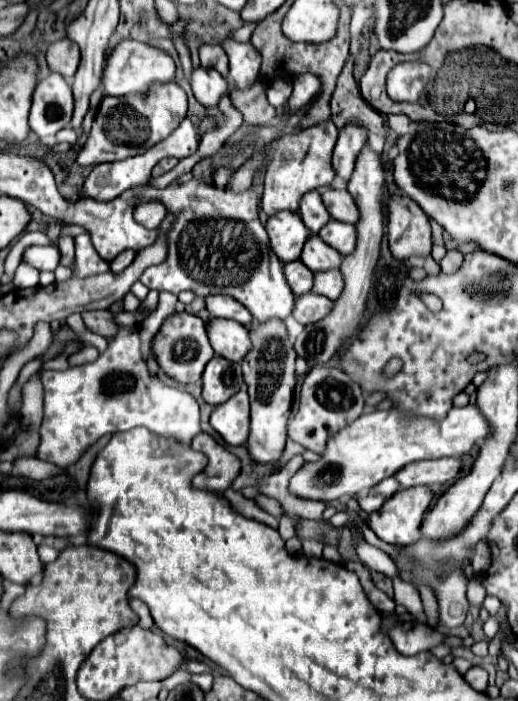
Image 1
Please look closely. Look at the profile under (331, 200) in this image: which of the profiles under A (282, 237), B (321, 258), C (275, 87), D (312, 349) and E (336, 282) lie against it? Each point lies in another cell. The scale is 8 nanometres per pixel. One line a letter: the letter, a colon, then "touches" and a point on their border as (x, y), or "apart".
A: apart
B: apart
C: apart
D: touches (356, 205)
E: apart

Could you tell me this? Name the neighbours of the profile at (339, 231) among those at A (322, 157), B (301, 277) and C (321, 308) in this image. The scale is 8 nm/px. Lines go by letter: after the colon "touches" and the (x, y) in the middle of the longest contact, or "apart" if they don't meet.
A: apart
B: apart
C: apart

